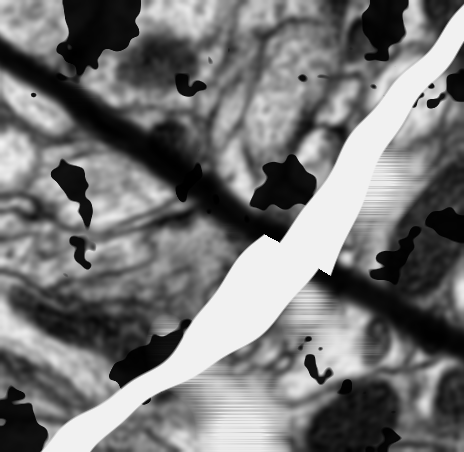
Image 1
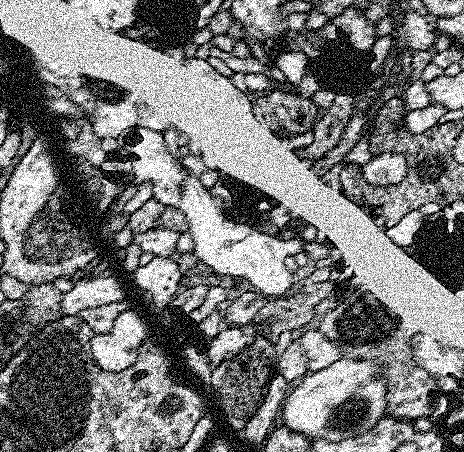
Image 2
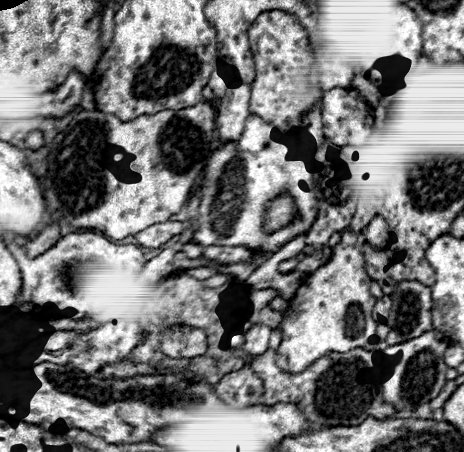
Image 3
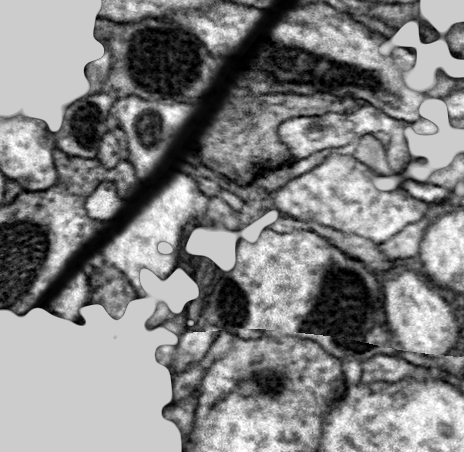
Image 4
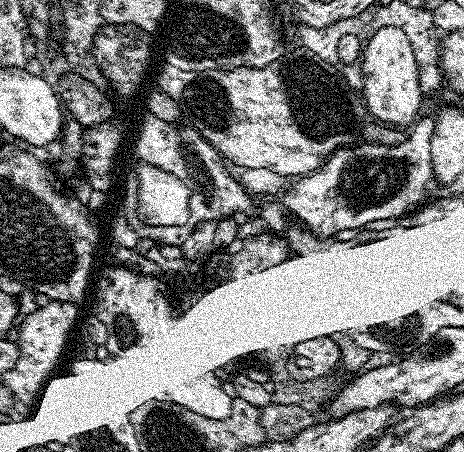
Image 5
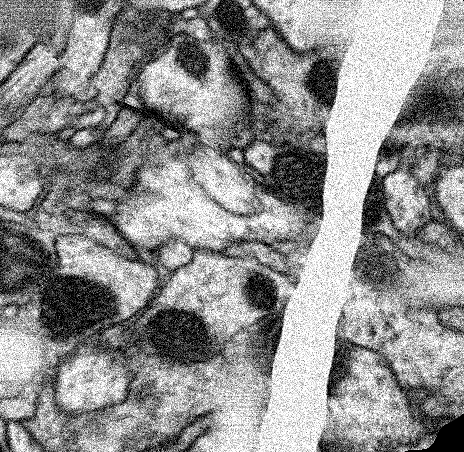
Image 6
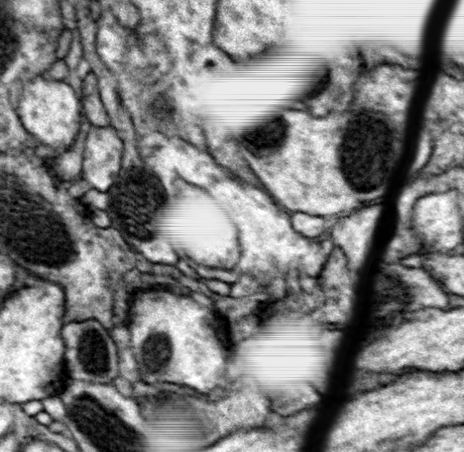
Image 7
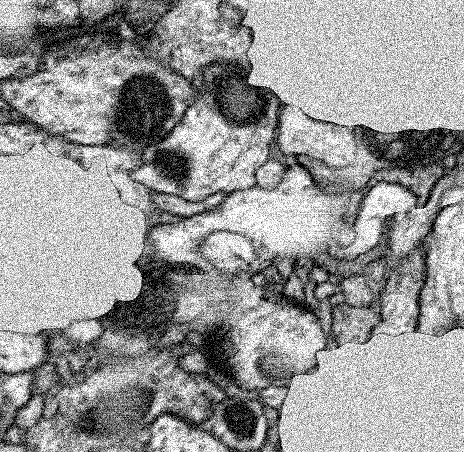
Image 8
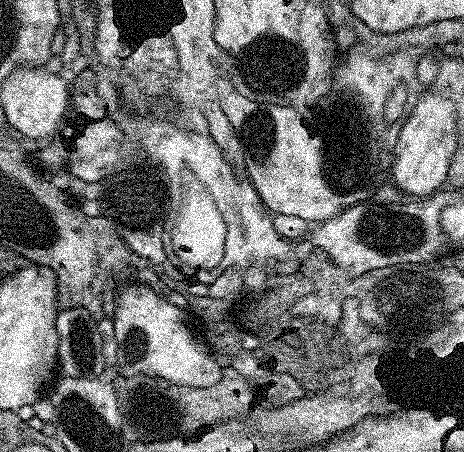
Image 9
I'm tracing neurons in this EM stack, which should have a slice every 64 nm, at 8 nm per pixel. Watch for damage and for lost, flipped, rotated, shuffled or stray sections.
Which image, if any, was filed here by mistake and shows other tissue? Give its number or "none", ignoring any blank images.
2

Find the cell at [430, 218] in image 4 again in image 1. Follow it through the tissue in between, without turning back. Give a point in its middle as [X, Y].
[56, 154]

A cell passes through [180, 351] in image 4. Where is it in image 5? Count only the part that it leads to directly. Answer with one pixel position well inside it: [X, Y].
[159, 103]

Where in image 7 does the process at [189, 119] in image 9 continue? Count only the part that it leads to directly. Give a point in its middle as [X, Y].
[193, 135]

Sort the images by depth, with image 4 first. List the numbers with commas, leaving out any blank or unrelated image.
4, 1, 3, 5, 9, 7, 6, 8

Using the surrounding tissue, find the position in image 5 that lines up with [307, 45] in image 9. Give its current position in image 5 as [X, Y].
[248, 20]

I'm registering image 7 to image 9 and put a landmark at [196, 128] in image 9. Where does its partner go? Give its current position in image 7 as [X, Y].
[187, 137]

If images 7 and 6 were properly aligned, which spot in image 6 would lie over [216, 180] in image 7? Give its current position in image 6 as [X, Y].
[248, 230]

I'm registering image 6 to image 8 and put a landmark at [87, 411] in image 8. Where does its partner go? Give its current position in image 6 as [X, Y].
[433, 113]

